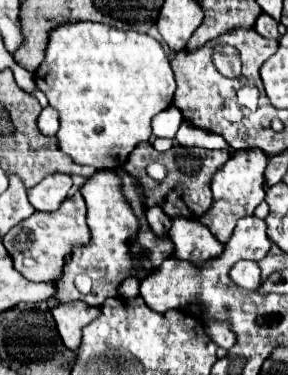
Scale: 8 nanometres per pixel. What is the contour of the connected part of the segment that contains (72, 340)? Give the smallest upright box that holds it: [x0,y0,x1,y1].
[52,302,100,350]

